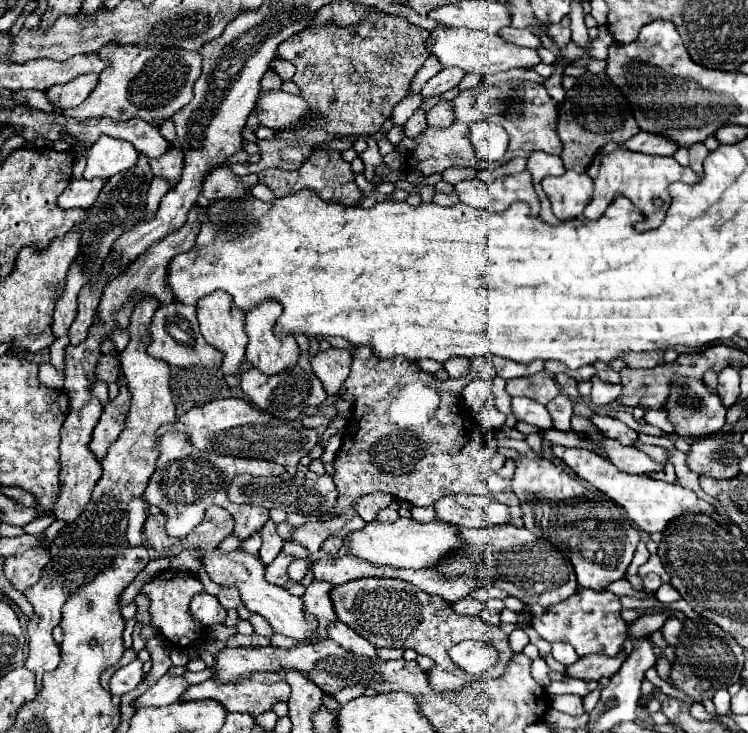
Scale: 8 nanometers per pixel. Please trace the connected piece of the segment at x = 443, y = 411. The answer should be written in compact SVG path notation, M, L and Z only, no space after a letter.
M357 347L351 375L339 391L339 395L355 395L355 403L343 429L341 451L333 463L339 491L335 513L343 515L347 523L335 537L329 537L321 545L321 551L333 555L341 549L349 531L365 525L355 511L355 503L359 497L375 491L389 493L417 507L431 507L437 499L457 493L487 495L507 505L519 505L511 489L511 479L503 479L495 471L479 471L465 451L475 423L471 413L463 407L461 391L477 377L493 381L495 369L491 355L471 359L471 373L467 377L437 381L403 357L377 361L369 347Z

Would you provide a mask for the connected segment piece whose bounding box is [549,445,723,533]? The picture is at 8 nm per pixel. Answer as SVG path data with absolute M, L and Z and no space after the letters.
M551 445L549 451L551 451L553 457L561 459L567 467L571 467L581 479L589 481L595 489L599 489L609 499L613 499L617 505L621 505L627 511L629 519L633 523L637 523L637 527L641 531L647 531L647 533L663 531L669 521L673 521L675 517L679 517L683 513L705 513L705 515L711 515L715 521L719 521L723 525L723 519L715 513L715 509L707 501L699 499L691 489L685 489L677 483L655 481L655 479L649 479L647 475L621 473L609 459L599 457L597 453L591 453L587 449L567 449L567 447L561 447L561 445Z

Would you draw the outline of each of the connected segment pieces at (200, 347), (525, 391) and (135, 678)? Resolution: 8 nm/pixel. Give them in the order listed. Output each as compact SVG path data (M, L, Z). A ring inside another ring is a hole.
M169 303L161 305L157 313L153 315L151 327L151 343L147 347L149 355L155 359L165 359L169 365L177 367L189 367L189 365L203 365L203 367L217 367L221 363L221 353L213 349L199 331L197 325L197 311L191 305L181 305L181 303Z
M539 371L529 377L509 379L507 393L511 397L531 397L531 399L539 401L541 405L547 405L553 397L559 395L559 387L547 371Z
M135 659L133 663L129 663L129 665L125 665L125 667L121 667L121 669L117 669L113 673L113 677L111 677L111 689L109 691L113 695L125 695L125 693L133 691L139 685L141 679L143 679L141 661Z

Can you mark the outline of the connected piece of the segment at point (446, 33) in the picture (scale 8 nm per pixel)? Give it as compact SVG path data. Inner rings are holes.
M437 27L429 31L429 43L425 43L425 49L429 55L435 55L443 67L459 67L465 73L475 75L493 75L499 71L509 71L513 67L531 67L537 65L541 59L535 49L525 49L507 43L499 35L485 35L481 31L469 31L469 29L443 29Z

